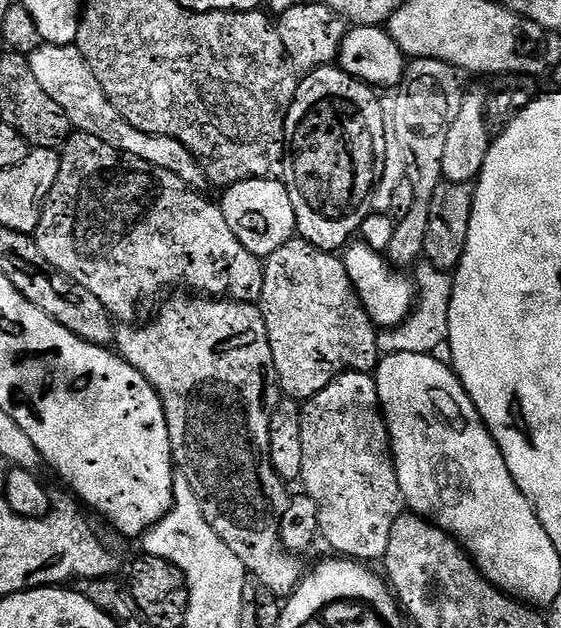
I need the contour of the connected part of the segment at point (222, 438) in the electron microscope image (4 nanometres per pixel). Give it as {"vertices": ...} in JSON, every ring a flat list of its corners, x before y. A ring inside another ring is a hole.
{"vertices":[[187,296,191,298,171,298,163,306,163,311,152,320,148,326,140,324,123,324,115,331,114,349,119,357,124,358,157,392,161,404,165,408,165,420,169,424,169,444,171,445,171,455,175,458,176,471,195,489,195,495,203,504,203,515,209,520,213,532,229,544,229,548,241,560,241,564,247,570,248,575,254,581,265,584,269,592,277,600,286,600,291,597,291,593,299,586,305,577,302,557,296,556,290,550,283,548,283,541,279,538,279,521,283,519,283,513,289,501,288,483,283,481,271,463,269,456,269,424,273,412,278,408,281,401,281,391,277,380,277,368,273,364,273,348,269,348,269,332,265,328,265,320,258,305,253,302,232,302,229,298,212,298,210,296]]}

